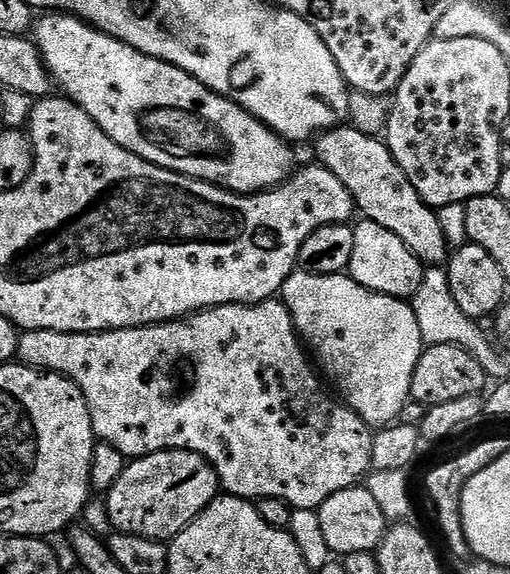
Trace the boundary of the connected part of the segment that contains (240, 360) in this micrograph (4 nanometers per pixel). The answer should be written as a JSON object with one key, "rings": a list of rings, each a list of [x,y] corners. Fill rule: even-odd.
{"rings":[[[281,299],[261,301],[259,305],[218,305],[214,309],[203,309],[189,317],[179,317],[177,321],[141,325],[139,329],[109,329],[103,333],[65,333],[47,329],[28,329],[19,336],[16,357],[21,364],[28,365],[32,369],[58,373],[61,377],[68,377],[76,383],[76,387],[88,403],[94,436],[101,444],[116,447],[116,451],[120,451],[128,459],[163,453],[165,449],[186,449],[190,453],[198,453],[210,462],[210,466],[218,475],[219,486],[231,497],[247,499],[271,497],[280,499],[285,505],[290,506],[291,510],[316,511],[332,495],[355,488],[372,469],[372,443],[375,430],[349,405],[338,399],[333,401],[326,394],[326,389],[322,386],[323,378],[316,372],[298,336],[298,328],[294,326],[292,315]]]}

